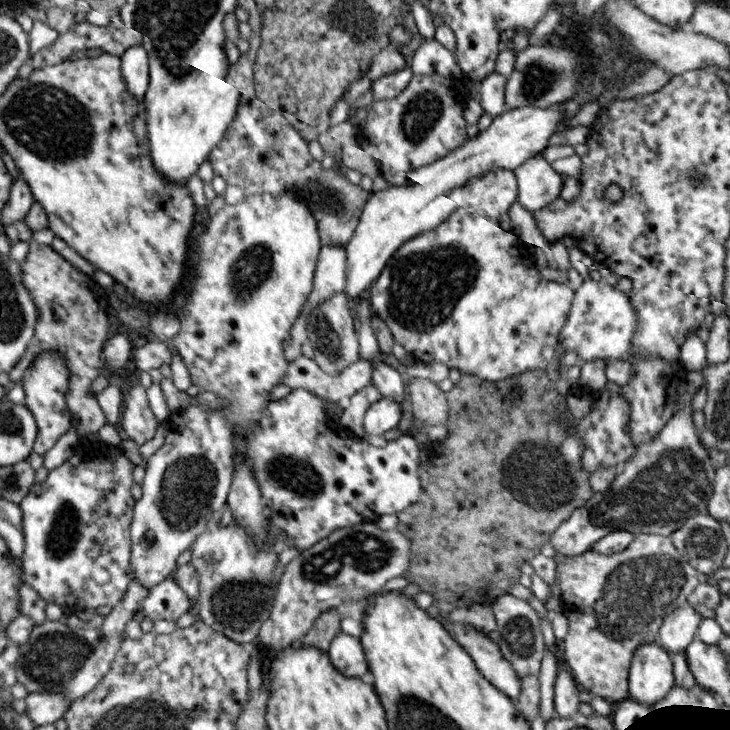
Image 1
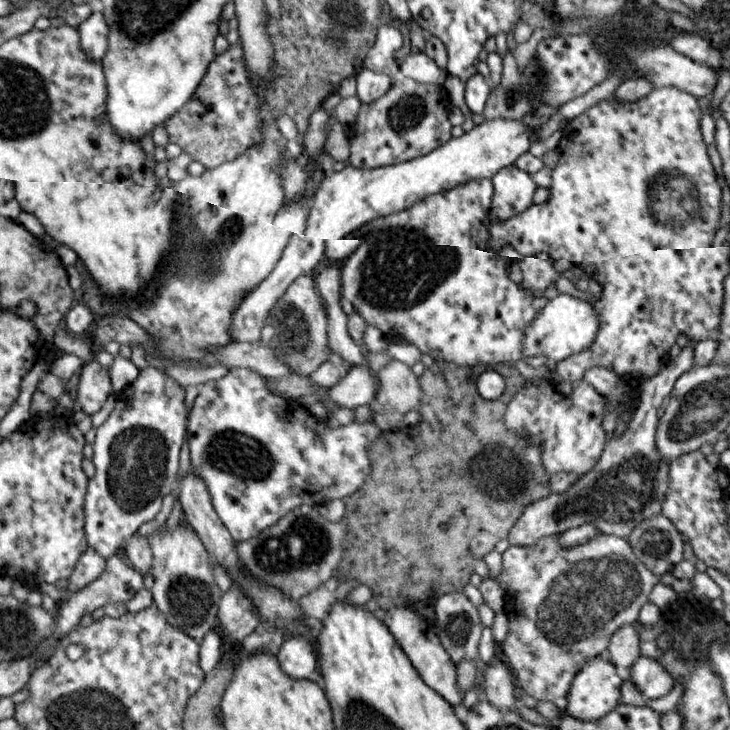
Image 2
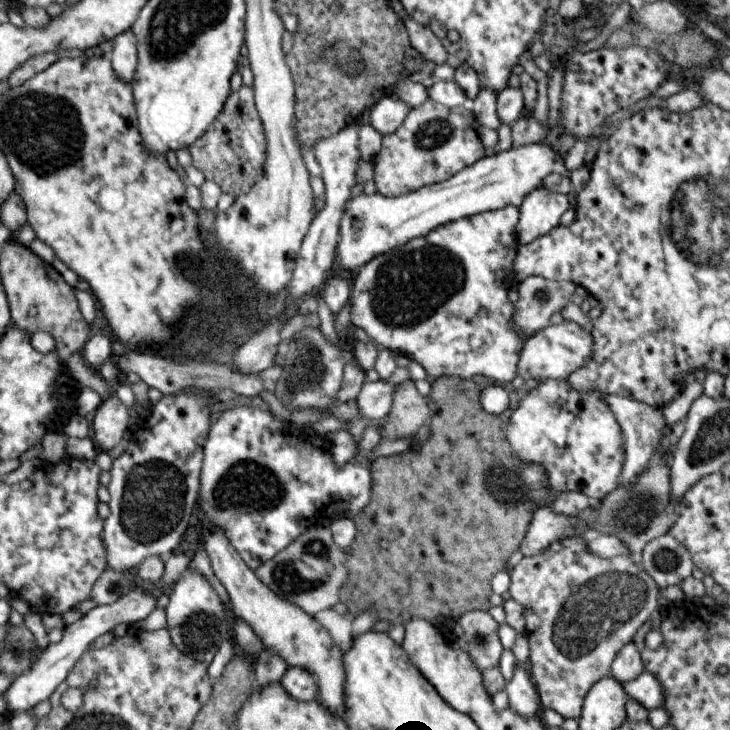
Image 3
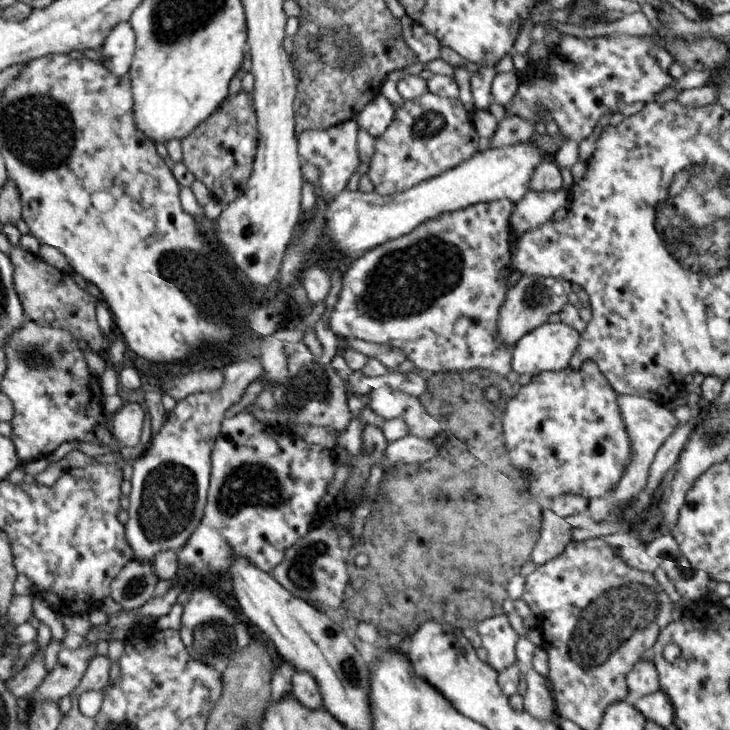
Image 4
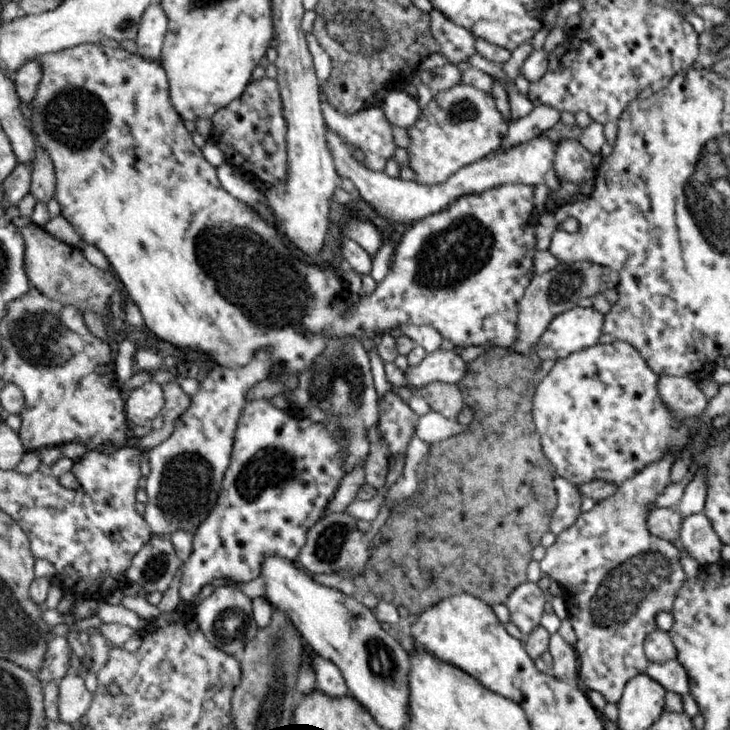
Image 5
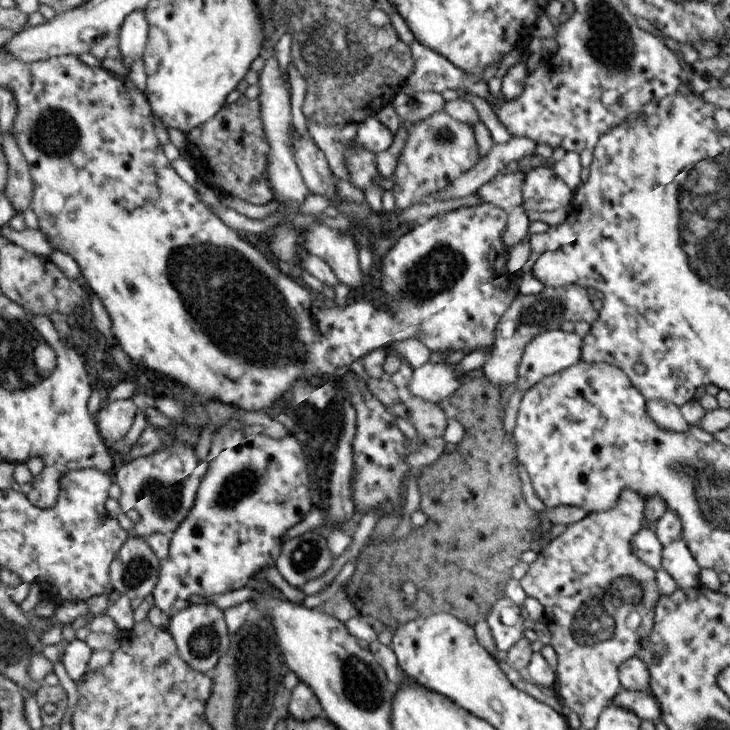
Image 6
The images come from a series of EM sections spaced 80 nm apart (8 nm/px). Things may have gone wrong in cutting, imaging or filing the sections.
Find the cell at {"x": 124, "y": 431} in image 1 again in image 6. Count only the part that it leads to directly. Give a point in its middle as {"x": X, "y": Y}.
{"x": 115, "y": 421}

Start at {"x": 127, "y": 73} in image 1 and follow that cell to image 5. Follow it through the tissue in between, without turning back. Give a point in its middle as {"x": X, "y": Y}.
{"x": 153, "y": 27}

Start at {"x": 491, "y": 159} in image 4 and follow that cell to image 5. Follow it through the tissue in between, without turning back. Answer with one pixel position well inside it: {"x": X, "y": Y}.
{"x": 404, "y": 202}

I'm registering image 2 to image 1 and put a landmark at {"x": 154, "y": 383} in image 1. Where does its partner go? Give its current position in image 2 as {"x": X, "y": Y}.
{"x": 106, "y": 356}

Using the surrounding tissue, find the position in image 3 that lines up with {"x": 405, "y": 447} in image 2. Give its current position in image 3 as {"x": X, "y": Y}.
{"x": 410, "y": 460}

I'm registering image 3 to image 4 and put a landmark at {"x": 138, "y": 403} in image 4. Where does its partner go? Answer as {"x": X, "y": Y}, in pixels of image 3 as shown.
{"x": 125, "y": 399}

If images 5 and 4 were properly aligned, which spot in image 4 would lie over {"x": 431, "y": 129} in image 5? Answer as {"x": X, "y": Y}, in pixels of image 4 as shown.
{"x": 402, "y": 142}

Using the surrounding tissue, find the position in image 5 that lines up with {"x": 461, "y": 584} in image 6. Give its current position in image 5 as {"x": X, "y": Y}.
{"x": 485, "y": 567}

